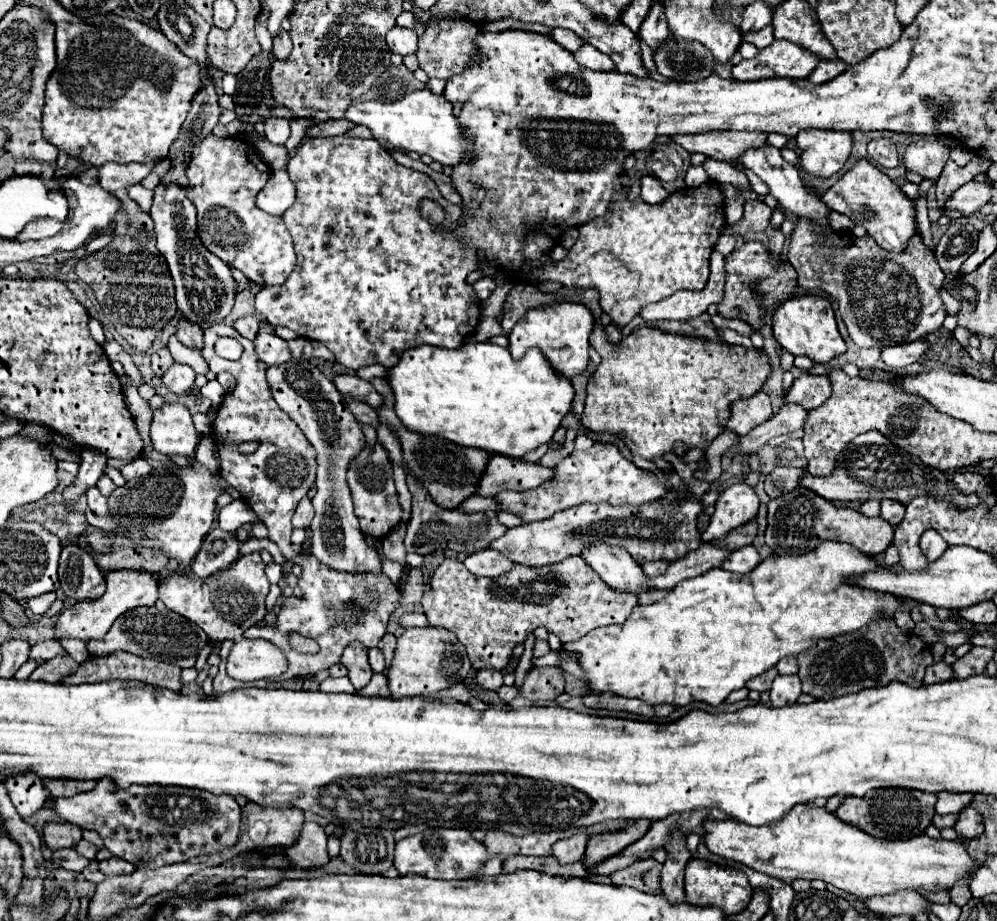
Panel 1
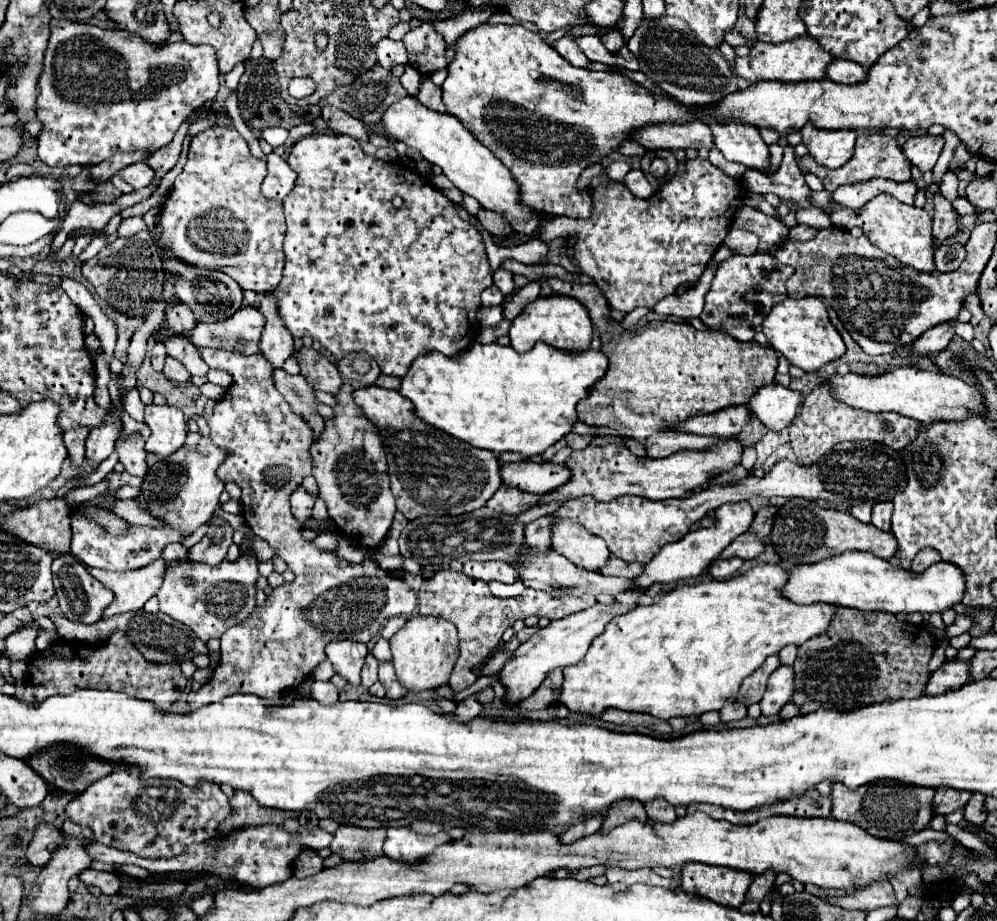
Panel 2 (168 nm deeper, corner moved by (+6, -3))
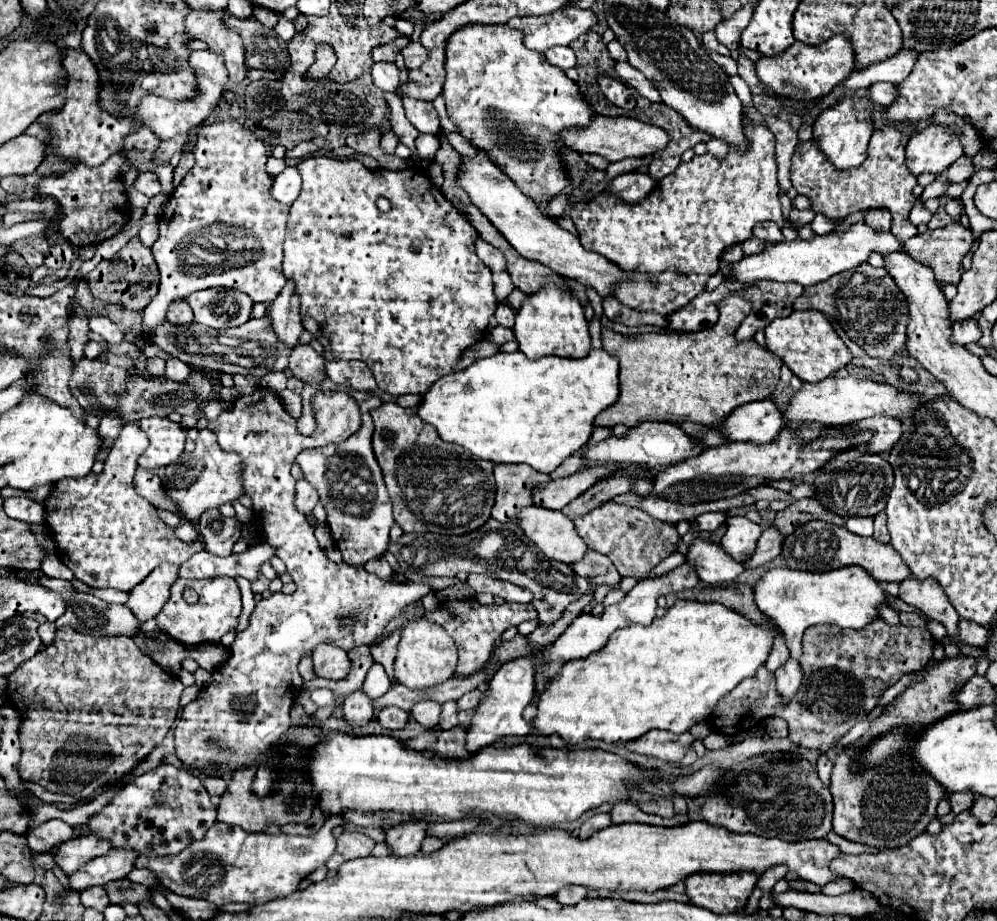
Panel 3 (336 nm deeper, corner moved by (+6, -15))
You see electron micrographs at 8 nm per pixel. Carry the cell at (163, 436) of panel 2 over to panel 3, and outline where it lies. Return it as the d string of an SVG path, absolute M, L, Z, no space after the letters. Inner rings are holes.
M144 418L140 428L148 434L150 446L138 458L138 466L146 470L156 470L172 464L184 452L186 432L180 424L168 418Z

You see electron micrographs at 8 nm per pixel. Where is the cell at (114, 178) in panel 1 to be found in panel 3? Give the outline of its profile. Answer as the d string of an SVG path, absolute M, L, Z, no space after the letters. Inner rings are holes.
M138 172L138 178L134 182L134 188L142 194L146 194L148 198L156 196L160 192L160 182L158 176L154 172Z

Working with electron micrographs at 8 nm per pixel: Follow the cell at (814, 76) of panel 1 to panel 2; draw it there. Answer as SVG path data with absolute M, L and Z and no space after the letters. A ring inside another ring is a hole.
M834 60L828 66L828 78L840 84L860 84L868 80L868 70L850 60Z

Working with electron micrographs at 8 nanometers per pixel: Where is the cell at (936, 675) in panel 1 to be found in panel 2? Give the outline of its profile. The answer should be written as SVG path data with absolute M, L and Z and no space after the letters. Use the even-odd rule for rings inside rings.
M946 662L930 674L926 694L940 696L964 686L970 680L970 662Z

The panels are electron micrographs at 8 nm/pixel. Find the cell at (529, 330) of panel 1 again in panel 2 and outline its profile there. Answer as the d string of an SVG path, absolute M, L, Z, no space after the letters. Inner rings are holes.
M548 296L548 298L536 298L530 302L512 322L510 328L510 344L518 352L528 352L534 348L536 342L546 342L550 346L556 346L560 350L568 352L582 352L590 348L592 340L592 322L588 316L588 310L570 296Z

